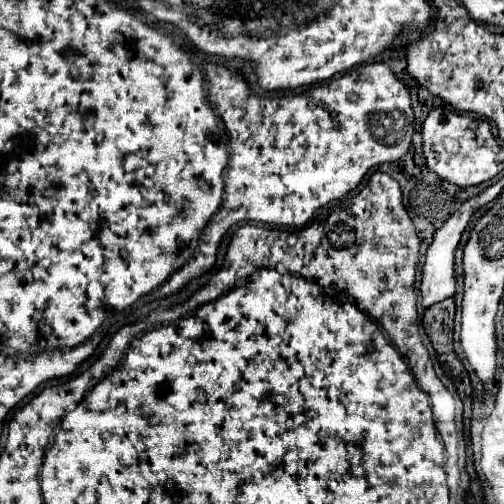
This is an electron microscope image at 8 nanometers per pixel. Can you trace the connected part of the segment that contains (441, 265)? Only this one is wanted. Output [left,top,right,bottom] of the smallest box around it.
[420,183,502,307]

